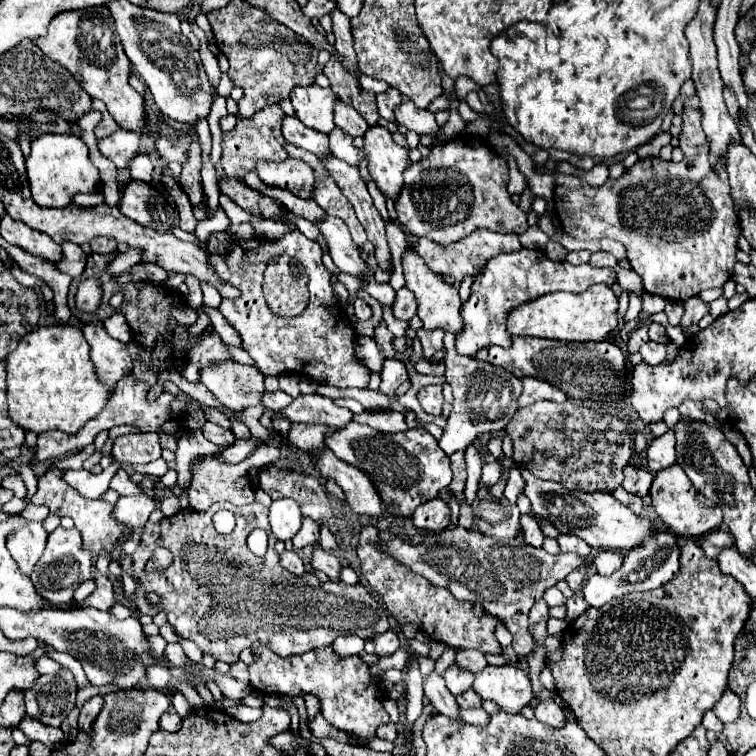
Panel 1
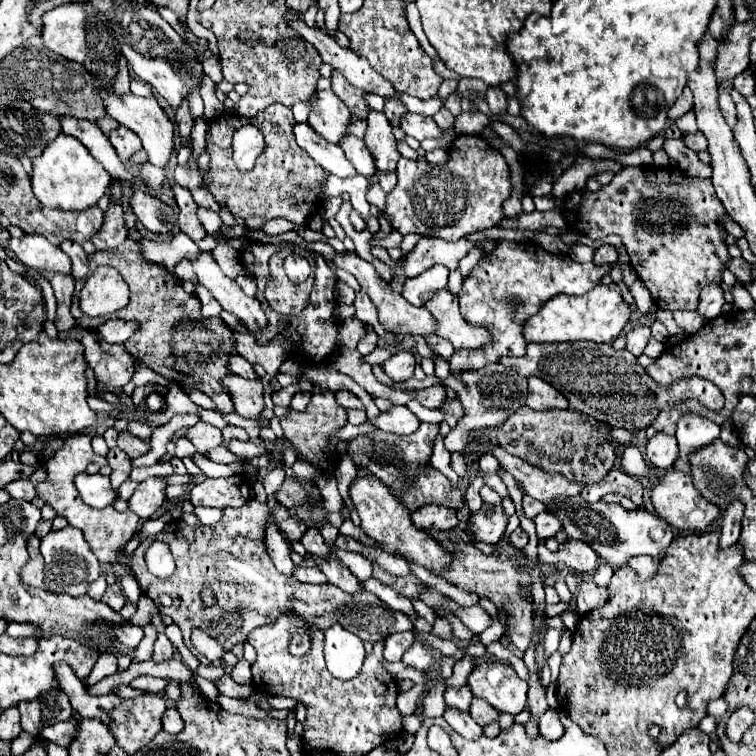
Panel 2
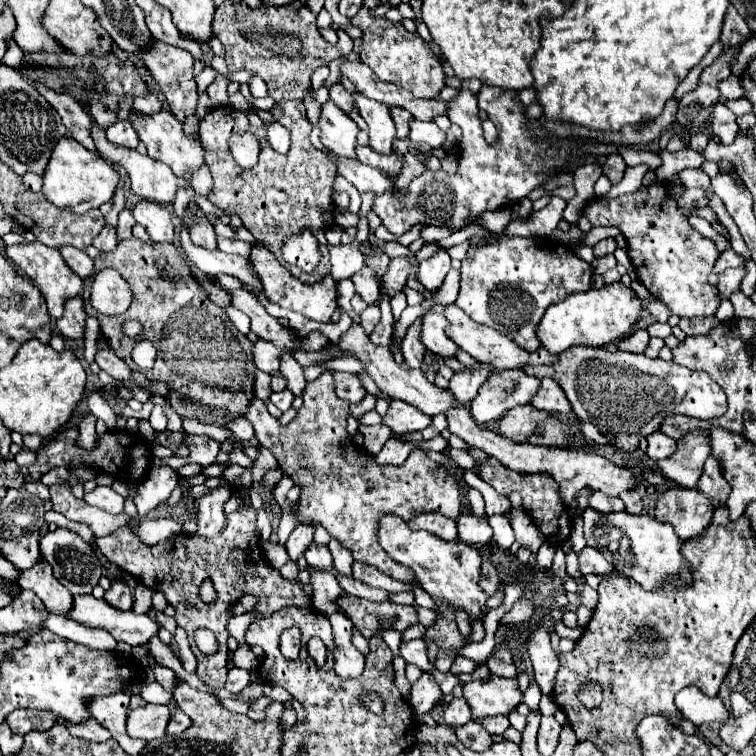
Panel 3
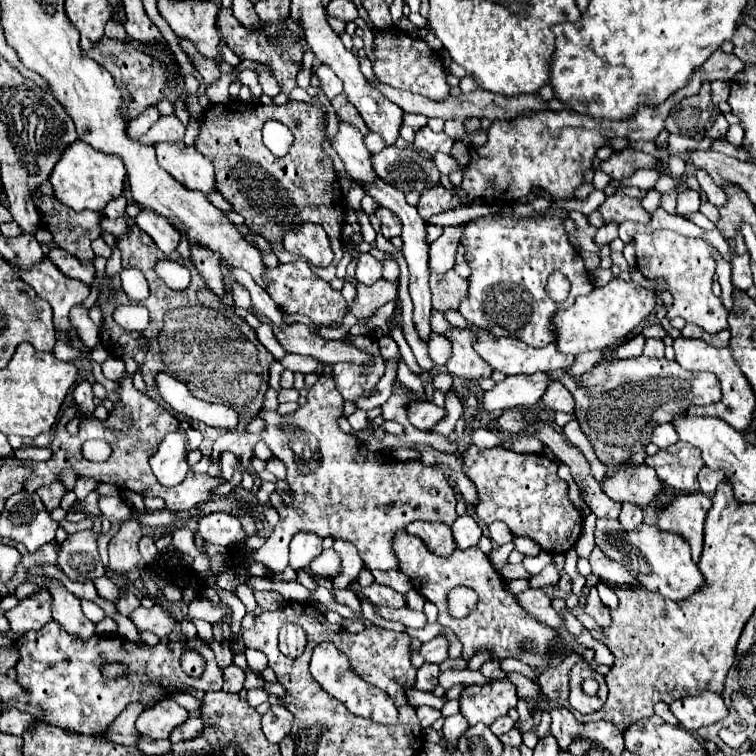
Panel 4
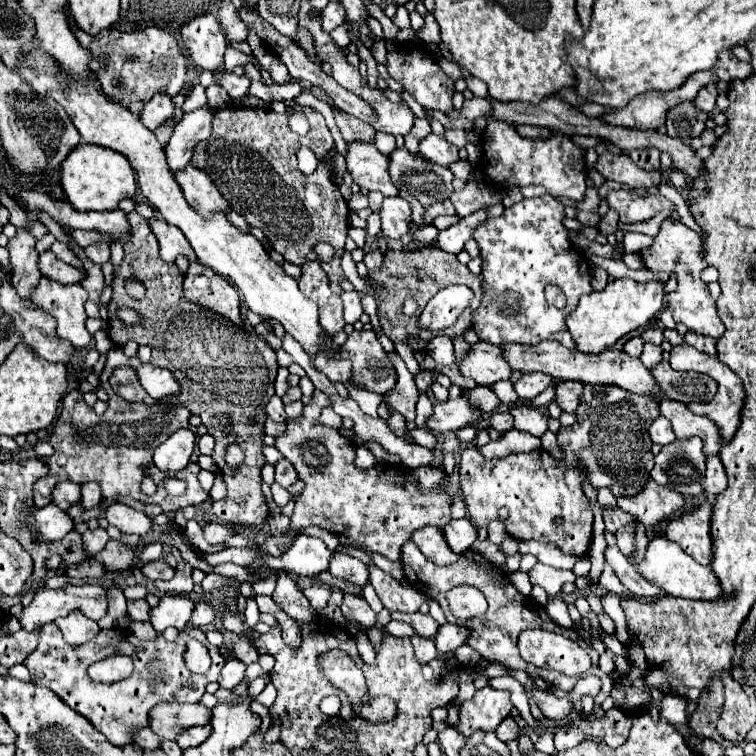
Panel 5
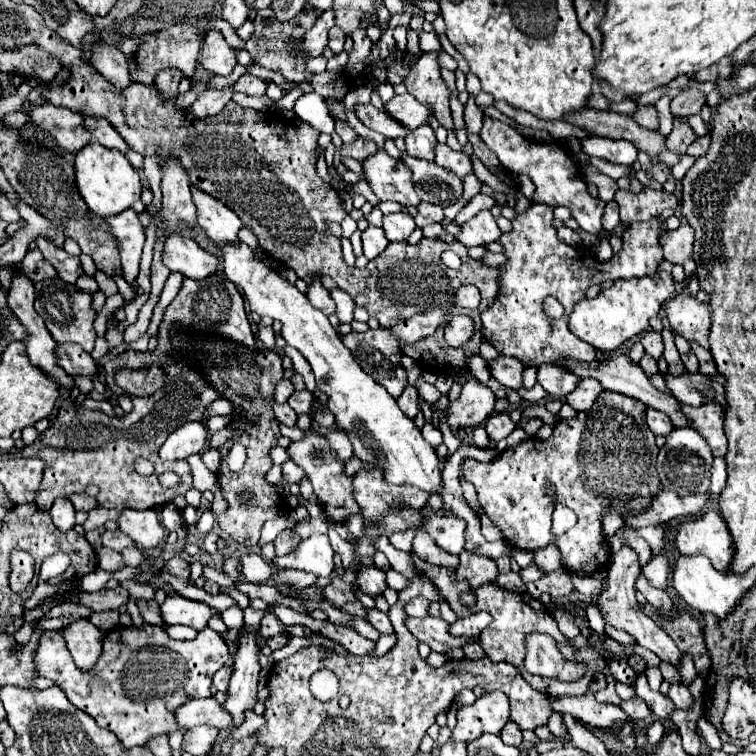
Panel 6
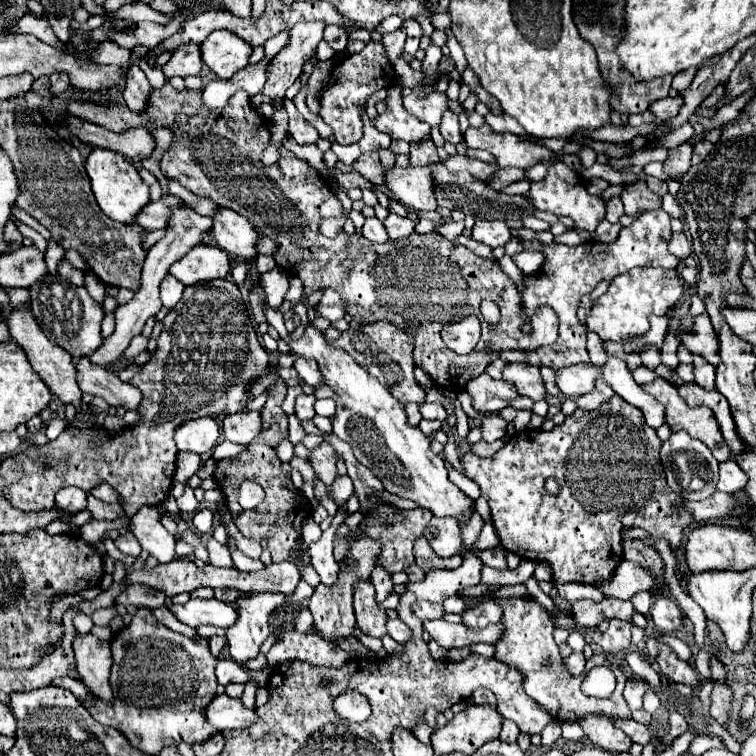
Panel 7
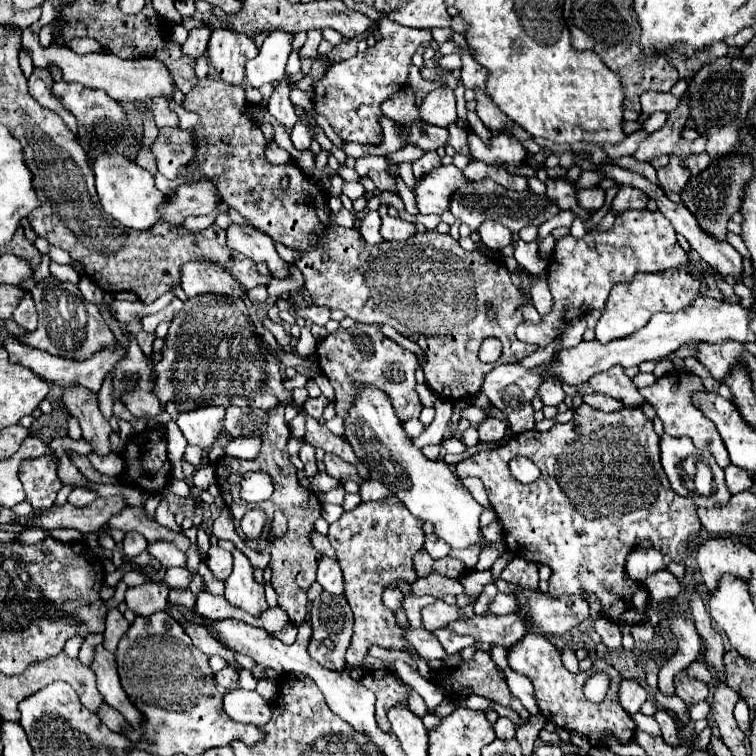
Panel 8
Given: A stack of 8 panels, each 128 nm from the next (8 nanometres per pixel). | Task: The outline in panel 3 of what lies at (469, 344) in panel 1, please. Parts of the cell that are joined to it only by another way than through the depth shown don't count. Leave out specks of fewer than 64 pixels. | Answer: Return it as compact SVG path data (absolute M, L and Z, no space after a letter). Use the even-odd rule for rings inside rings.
M494 234L484 238L470 238L470 250L462 260L460 272L462 272L462 280L460 280L460 294L456 298L456 306L462 308L466 314L470 314L474 322L486 324L506 334L528 352L540 348L536 328L546 308L564 300L568 294L586 292L592 288L592 284L584 284L584 280L592 274L590 264L580 260L572 248L544 238L510 238L510 236L494 236ZM480 370L456 372L454 378L450 380L448 390L454 394L454 400L456 400L456 402L468 406L468 404L474 400L480 384L484 384L486 378L488 378L488 372L480 372Z

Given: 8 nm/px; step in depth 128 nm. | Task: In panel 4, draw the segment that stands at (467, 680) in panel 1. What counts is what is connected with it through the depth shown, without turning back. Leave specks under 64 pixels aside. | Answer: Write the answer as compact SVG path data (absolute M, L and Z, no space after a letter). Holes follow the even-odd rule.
M454 714L450 718L446 718L444 722L444 728L442 728L442 738L448 742L450 748L456 746L458 738L468 730L468 722L464 720L462 714Z

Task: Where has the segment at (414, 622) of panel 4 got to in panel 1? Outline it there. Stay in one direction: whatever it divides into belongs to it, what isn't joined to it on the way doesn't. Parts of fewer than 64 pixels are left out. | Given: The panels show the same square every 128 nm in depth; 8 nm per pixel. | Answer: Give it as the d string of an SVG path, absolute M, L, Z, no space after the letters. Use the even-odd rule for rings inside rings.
M218 502L206 512L186 508L156 524L148 522L140 546L132 554L134 570L140 578L140 586L136 586L132 598L134 606L150 616L160 610L166 612L168 622L180 638L192 640L204 654L228 664L236 662L240 652L250 648L256 640L262 640L280 656L294 656L328 646L340 634L374 638L376 634L390 630L386 608L374 600L364 586L320 582L310 572L294 576L284 570L274 552L276 538L272 532L268 534L268 550L264 558L256 558L246 546L246 536L258 526L268 526L268 508L258 502L242 508ZM218 510L234 512L236 528L230 534L216 532L212 516ZM248 514L254 514L254 520L248 520ZM156 546L170 548L174 554L174 564L164 574L144 570ZM150 592L160 596L158 606L152 606L146 600L146 594Z

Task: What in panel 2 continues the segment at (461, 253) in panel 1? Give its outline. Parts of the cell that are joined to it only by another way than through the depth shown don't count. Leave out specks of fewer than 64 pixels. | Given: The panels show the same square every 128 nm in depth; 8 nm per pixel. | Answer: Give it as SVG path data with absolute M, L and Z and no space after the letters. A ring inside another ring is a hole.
M422 238L416 244L416 248L402 258L404 274L406 278L414 278L434 264L444 264L446 268L454 270L460 258L466 256L472 246L480 246L484 248L484 252L492 252L492 248L496 248L496 242L494 240L468 242L464 238L458 242L446 242L446 240L436 240L436 238Z

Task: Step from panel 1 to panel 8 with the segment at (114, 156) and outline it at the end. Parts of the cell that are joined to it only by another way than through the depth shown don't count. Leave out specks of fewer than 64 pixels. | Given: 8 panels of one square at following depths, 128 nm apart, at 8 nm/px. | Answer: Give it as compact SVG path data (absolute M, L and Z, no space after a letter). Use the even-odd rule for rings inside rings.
M204 26L190 30L188 40L182 44L184 52L188 56L194 56L194 58L198 58L200 54L204 54L206 46L208 46L208 40L210 40L210 34L212 34L212 28L204 28Z

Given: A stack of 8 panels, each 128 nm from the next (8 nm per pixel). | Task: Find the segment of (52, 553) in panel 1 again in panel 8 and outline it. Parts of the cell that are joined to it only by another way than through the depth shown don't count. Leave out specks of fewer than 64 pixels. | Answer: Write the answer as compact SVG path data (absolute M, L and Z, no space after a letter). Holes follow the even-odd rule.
M128 532L124 536L124 542L122 542L122 548L124 548L124 556L126 558L136 558L140 552L144 552L148 548L148 542L142 534L138 532Z

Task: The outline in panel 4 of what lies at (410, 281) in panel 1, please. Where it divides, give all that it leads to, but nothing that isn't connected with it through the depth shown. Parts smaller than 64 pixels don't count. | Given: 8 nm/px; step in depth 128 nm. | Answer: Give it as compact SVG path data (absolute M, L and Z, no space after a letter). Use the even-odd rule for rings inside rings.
M470 324L470 328L476 332L476 338L478 342L474 344L474 350L498 372L504 372L508 376L514 376L514 374L534 374L536 370L540 372L552 372L552 370L568 370L572 364L574 364L574 356L568 356L568 354L562 354L558 352L556 344L548 344L544 348L532 348L516 338L496 338L492 336L490 332L484 332L484 330L478 330L474 324Z

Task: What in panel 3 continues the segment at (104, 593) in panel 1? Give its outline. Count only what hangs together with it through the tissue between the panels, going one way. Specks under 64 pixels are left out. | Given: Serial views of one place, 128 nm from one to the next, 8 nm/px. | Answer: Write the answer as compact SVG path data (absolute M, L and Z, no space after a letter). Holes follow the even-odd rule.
M114 582L112 588L104 594L104 600L120 610L132 610L132 604L134 604L132 592L124 582Z

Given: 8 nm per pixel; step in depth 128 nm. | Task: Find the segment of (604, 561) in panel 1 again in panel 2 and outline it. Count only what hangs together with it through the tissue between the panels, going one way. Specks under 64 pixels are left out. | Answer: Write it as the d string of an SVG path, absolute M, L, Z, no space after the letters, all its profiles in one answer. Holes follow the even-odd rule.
M602 562L602 564L600 564L600 568L596 570L596 574L594 574L592 578L594 578L594 582L596 582L596 584L600 584L600 586L606 586L606 584L610 582L610 578L612 578L612 572L614 572L614 568L612 568L610 564Z

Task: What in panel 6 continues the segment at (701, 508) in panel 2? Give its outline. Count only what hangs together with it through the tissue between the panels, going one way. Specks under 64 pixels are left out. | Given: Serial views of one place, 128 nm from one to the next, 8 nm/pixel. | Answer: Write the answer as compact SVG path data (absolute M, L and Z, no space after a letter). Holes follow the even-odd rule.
M708 510L702 518L682 524L676 536L676 546L684 556L708 556L712 566L720 572L728 572L732 566L732 534L716 510Z

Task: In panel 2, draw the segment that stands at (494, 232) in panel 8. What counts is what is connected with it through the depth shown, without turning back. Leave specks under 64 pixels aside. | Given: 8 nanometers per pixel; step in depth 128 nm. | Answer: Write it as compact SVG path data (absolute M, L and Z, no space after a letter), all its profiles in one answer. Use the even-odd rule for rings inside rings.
M436 264L436 268L428 268L428 272L422 272L420 276L406 280L402 296L414 306L422 306L428 300L428 296L432 296L432 292L446 288L446 284L448 284L448 268Z

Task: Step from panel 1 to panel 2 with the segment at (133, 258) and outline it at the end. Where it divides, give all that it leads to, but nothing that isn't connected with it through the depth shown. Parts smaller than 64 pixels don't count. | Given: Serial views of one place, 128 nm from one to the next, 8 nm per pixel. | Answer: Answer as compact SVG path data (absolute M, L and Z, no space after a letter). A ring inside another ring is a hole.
M181 231L174 236L174 240L168 240L168 242L142 240L142 246L146 254L144 258L148 258L150 262L162 264L168 270L172 270L182 260L194 262L200 256L200 248L196 246L196 242Z

